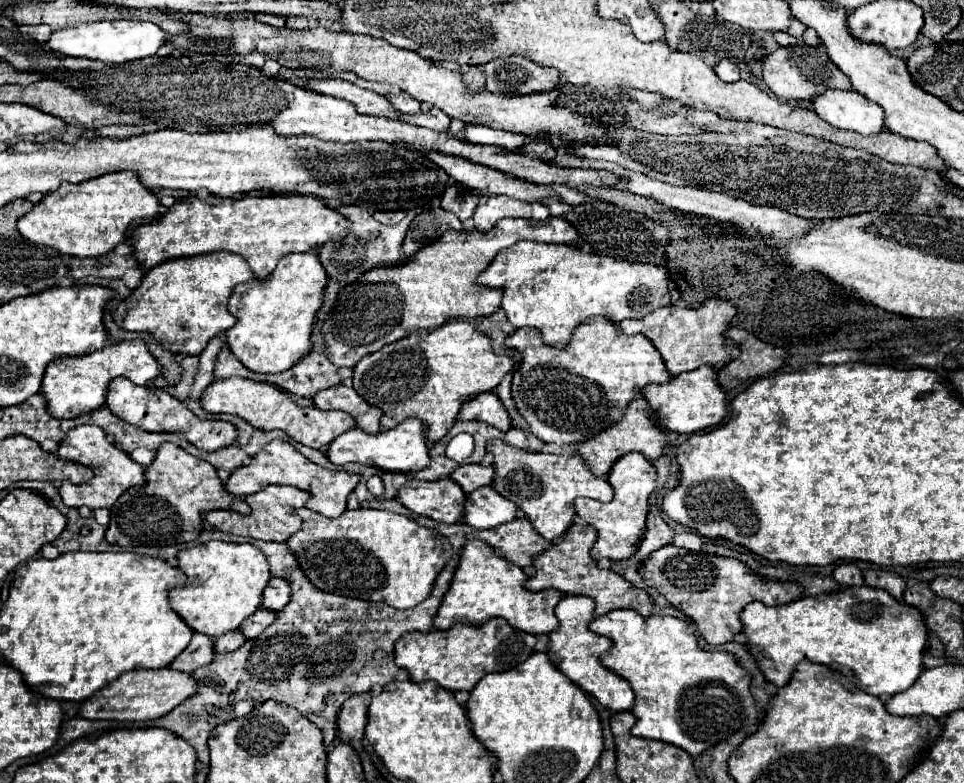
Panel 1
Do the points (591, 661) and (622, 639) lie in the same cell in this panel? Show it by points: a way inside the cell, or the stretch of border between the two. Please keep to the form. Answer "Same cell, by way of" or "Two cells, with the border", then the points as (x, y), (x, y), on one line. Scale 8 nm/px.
Two cells, with the border (590, 629), (613, 640), (613, 647), (609, 652), (601, 656), (601, 662), (603, 666), (610, 668), (619, 676)

